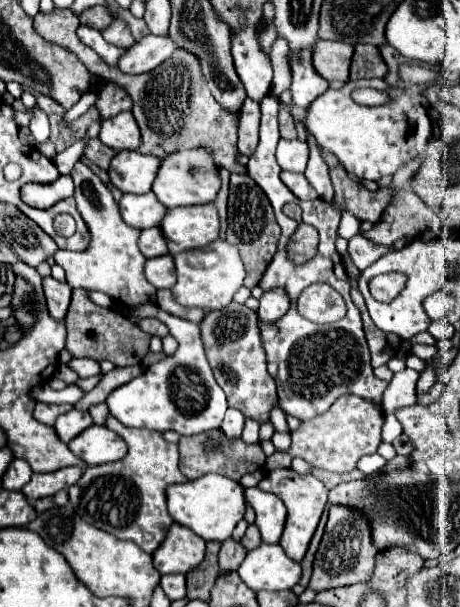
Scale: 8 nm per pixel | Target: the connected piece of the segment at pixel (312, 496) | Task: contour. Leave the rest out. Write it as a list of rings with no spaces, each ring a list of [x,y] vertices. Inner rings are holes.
[[[286,468],[286,470],[268,472],[264,476],[264,480],[258,484],[258,488],[264,490],[264,492],[276,494],[284,502],[284,506],[288,508],[286,526],[284,526],[284,532],[282,532],[282,538],[280,538],[280,546],[284,548],[284,552],[292,560],[300,562],[304,558],[304,552],[306,552],[306,548],[310,544],[310,538],[312,538],[312,534],[314,534],[316,526],[318,526],[322,510],[326,506],[326,498],[328,498],[326,486],[318,478],[314,478],[312,474],[298,474],[298,472],[290,470],[290,468]]]

